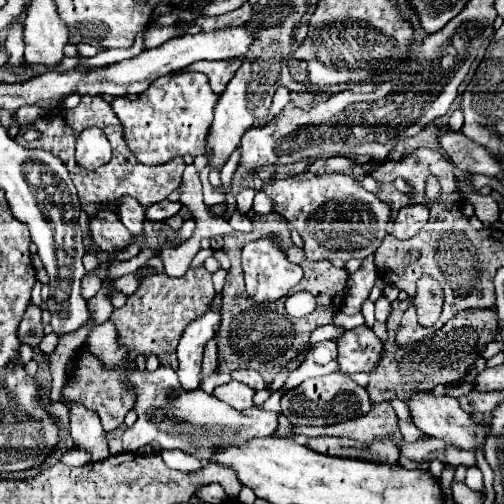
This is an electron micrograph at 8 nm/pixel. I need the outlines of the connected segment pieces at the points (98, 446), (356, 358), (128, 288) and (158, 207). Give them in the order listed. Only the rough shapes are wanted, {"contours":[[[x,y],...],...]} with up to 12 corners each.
{"contours":[[[71,405],[71,437],[93,461],[111,455],[99,417]],[[367,325],[337,343],[343,373],[369,373],[383,341]],[[137,273],[119,277],[113,287],[125,295],[137,289]],[[165,199],[145,209],[145,217],[153,221],[177,215],[179,201]]]}

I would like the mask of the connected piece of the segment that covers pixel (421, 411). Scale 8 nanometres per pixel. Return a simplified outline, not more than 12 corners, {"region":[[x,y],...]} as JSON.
{"region":[[415,393],[413,423],[457,449],[483,449],[491,425],[455,397]]}

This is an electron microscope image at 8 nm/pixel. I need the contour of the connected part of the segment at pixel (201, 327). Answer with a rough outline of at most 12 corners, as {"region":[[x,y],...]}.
{"region":[[223,295],[193,319],[177,347],[179,381],[191,391],[201,383],[207,341],[221,325]]}

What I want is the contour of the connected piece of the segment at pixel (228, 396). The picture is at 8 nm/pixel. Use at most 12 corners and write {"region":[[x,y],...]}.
{"region":[[231,381],[213,395],[233,409],[255,407],[255,391]]}

